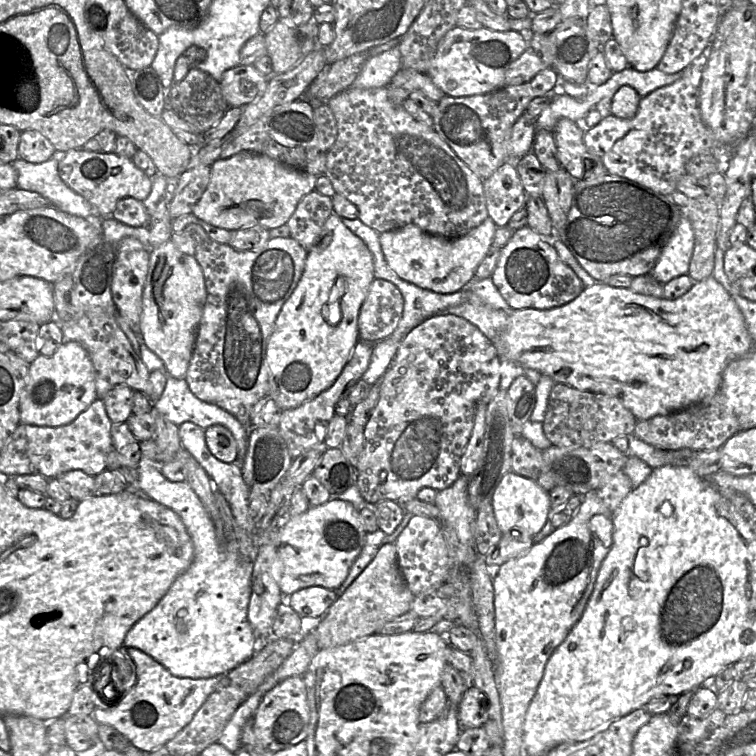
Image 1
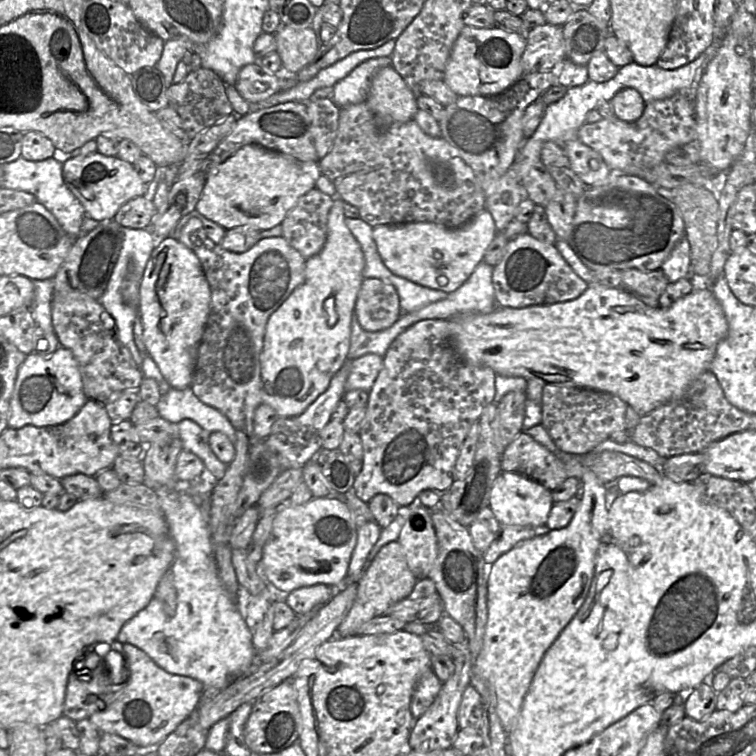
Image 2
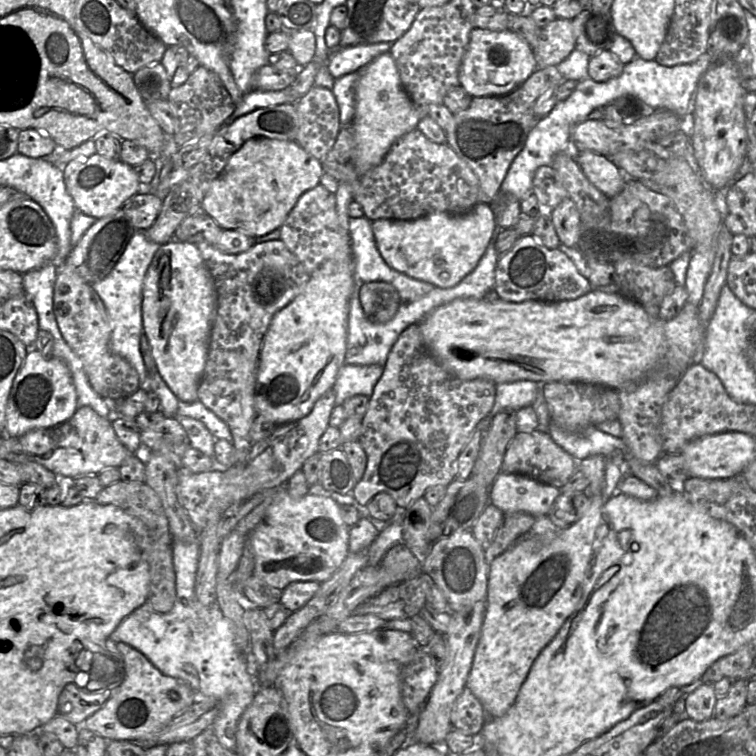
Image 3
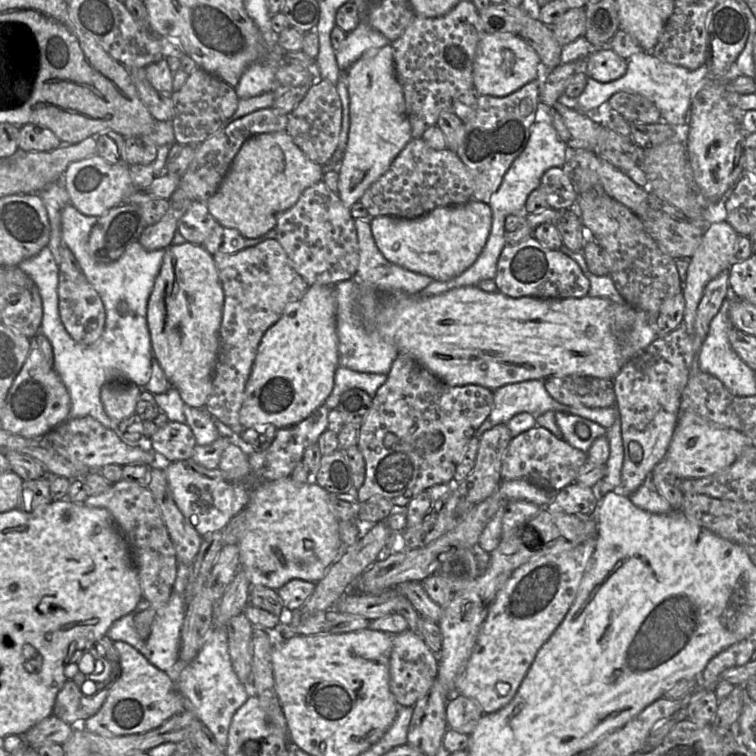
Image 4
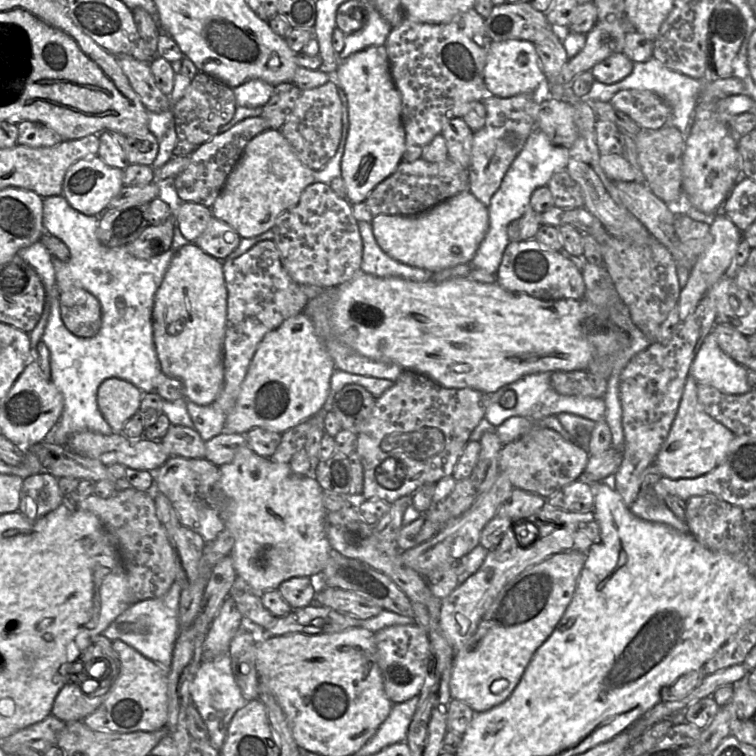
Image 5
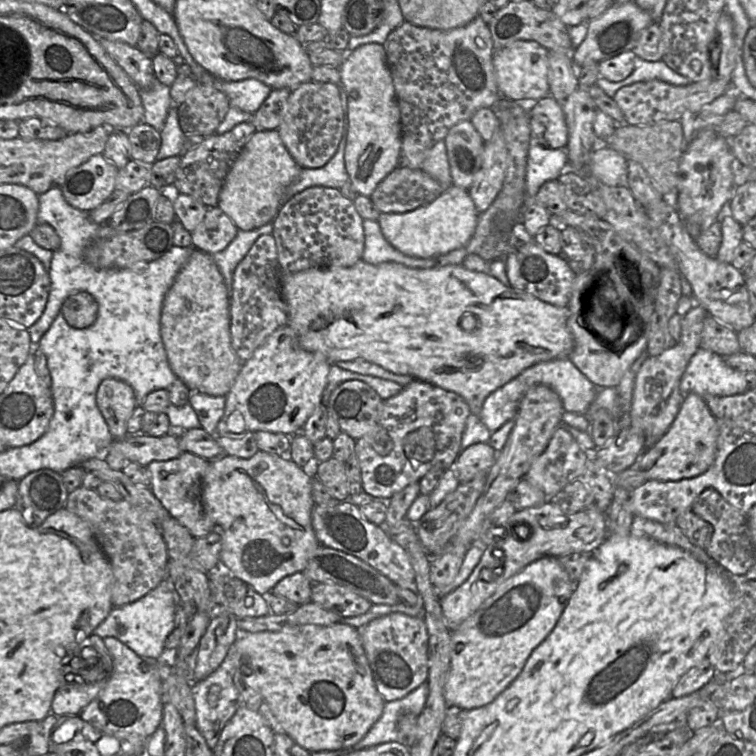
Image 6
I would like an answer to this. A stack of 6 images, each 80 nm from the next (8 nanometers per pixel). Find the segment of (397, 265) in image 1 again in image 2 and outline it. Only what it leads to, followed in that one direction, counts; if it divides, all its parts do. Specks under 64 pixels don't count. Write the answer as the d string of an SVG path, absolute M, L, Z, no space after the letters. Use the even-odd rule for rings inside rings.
M485 208L468 224L448 229L432 222L409 222L373 227L373 238L385 266L395 275L421 286L451 293L458 289L483 260L497 234L494 219Z

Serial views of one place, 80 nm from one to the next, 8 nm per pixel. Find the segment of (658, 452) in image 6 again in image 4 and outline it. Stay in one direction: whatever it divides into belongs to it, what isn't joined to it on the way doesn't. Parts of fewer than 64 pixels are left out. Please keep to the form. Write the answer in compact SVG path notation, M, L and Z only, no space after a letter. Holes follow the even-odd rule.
M683 412L678 418L665 458L671 463L677 480L702 478L730 466L750 445L751 440L733 428L716 426L693 412Z

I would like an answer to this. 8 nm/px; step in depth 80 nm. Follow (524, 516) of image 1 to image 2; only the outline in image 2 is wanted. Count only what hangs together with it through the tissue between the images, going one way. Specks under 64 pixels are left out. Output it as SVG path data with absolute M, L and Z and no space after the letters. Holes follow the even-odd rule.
M501 471L490 494L490 507L501 525L521 525L544 529L554 502L552 491L518 473Z

